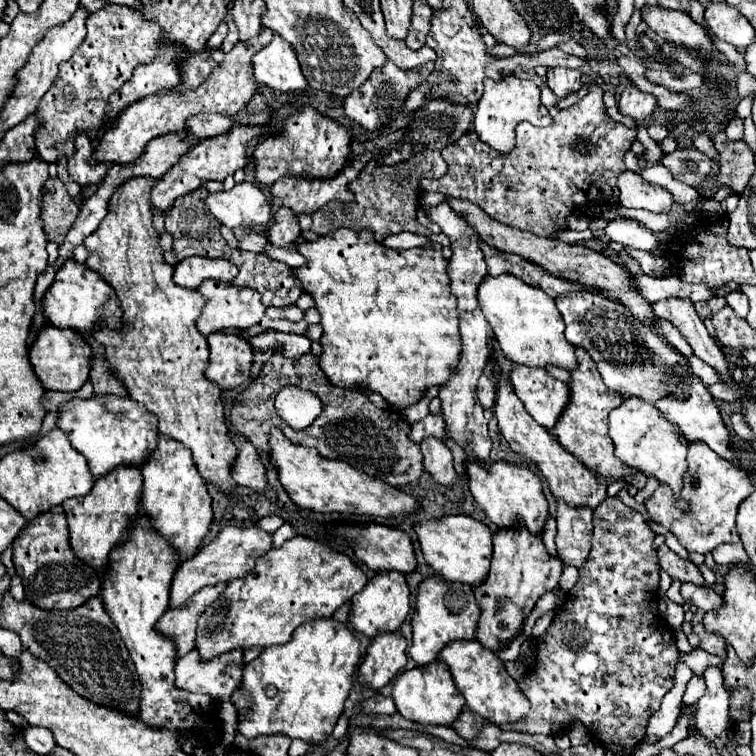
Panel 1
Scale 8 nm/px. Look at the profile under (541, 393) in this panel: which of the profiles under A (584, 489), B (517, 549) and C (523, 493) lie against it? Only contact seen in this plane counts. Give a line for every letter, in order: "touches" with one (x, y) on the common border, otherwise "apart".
A: touches (525, 407)
B: apart
C: apart

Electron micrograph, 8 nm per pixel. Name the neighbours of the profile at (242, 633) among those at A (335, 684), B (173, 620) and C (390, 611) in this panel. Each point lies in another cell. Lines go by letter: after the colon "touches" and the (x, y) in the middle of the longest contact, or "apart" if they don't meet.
A: touches (295, 629)
B: touches (203, 613)
C: touches (359, 591)

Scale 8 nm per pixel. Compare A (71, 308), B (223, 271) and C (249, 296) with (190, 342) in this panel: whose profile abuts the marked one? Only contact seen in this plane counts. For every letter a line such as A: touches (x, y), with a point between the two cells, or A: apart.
A: touches (115, 294)
B: touches (180, 284)
C: touches (200, 312)

